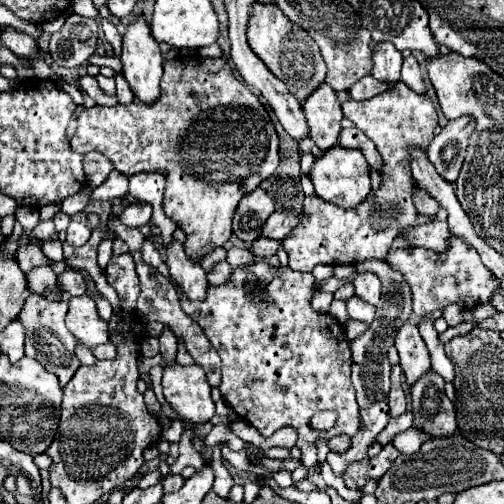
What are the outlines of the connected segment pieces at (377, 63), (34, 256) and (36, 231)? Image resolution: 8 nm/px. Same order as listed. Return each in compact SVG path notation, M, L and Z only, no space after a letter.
M378 44L374 52L372 76L376 80L386 82L392 88L400 82L400 68L402 68L402 54L396 48L392 48L392 44Z
M32 244L20 246L16 254L18 254L16 260L18 260L18 264L20 264L20 268L22 268L24 272L30 272L32 268L42 266L42 264L50 264L48 256L40 250L40 246L32 246Z
M46 220L46 222L38 222L30 232L28 236L30 238L38 238L38 240L46 240L48 236L52 236L56 230L54 230L54 222L52 220Z

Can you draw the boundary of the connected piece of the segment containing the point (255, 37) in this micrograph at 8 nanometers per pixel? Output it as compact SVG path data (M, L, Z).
M254 4L248 22L248 44L268 70L286 84L288 92L300 100L300 104L304 104L304 100L326 80L328 68L320 56L318 44L298 24L290 22L276 4Z

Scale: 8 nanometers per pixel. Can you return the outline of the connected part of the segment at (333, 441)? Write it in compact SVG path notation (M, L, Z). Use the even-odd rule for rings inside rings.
M334 436L328 440L328 446L332 452L346 452L350 448L350 436Z

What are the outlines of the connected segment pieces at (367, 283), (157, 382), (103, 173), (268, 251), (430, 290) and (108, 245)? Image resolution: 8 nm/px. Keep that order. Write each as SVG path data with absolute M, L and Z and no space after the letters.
M364 272L364 274L358 274L356 280L354 280L354 286L356 286L356 296L372 306L378 304L380 300L380 290L382 290L382 284L378 280L376 274L372 272Z
M160 367L152 368L149 372L154 393L156 394L157 399L161 405L166 401L161 386L162 373L163 370Z
M88 152L82 156L84 158L84 174L86 174L86 182L90 188L96 188L100 186L108 174L112 172L112 162L100 154L100 152Z
M262 236L256 238L250 246L250 252L256 256L256 258L272 258L278 250L278 240L264 240Z
M450 234L448 252L434 252L434 250L410 246L390 252L386 256L386 262L392 264L392 268L396 268L398 272L404 272L404 278L412 288L414 314L418 318L434 310L444 310L448 304L458 304L460 308L474 308L478 304L492 300L496 290L500 288L496 276L488 272L488 268L484 268L478 252L464 238L454 234Z
M110 230L110 232L108 232L108 238L106 238L106 240L100 244L100 248L98 248L98 266L100 266L102 272L106 270L106 264L108 264L110 256L112 256L112 240L114 240L114 232Z

